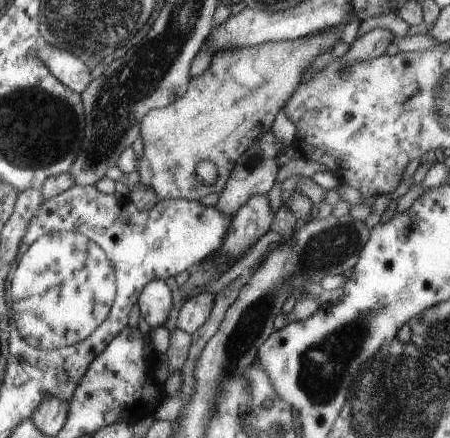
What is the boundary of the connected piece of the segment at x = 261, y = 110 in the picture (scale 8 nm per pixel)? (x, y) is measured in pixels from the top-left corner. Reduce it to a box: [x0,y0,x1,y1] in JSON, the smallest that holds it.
[135,27,340,200]

